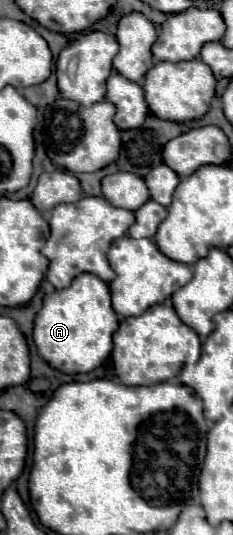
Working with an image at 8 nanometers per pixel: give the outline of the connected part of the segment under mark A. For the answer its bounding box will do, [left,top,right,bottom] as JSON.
[33,274,117,374]

